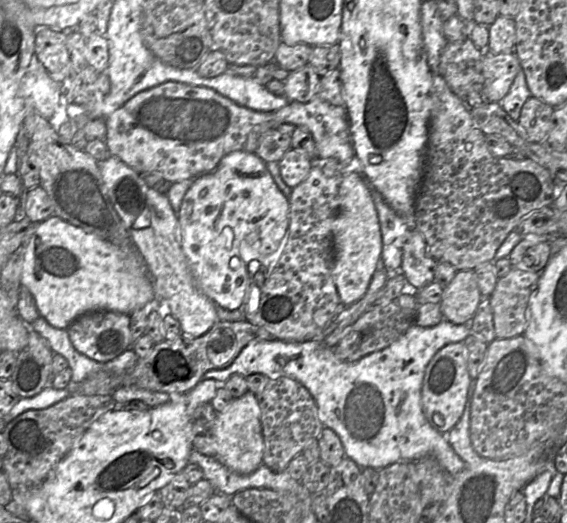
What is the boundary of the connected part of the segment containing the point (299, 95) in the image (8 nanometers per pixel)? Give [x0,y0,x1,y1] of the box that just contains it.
[283,66,320,102]

